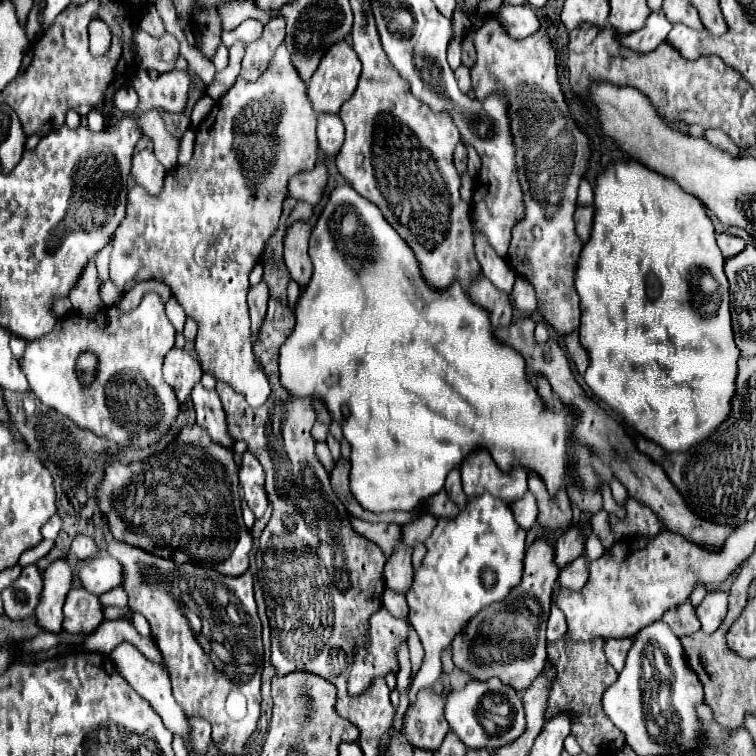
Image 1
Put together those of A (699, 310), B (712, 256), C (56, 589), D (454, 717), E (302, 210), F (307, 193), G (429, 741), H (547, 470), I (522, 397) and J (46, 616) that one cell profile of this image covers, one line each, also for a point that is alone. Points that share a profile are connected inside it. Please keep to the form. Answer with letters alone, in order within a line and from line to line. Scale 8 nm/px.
A B
C J
D
E
F
G
H I

